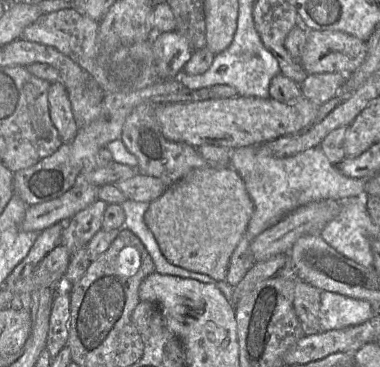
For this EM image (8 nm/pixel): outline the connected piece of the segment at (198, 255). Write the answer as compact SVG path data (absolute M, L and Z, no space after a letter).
M206 167L190 171L167 187L160 197L150 203L144 214L144 223L169 263L222 282L226 281L230 259L246 233L253 211L253 202L237 171L231 167Z

